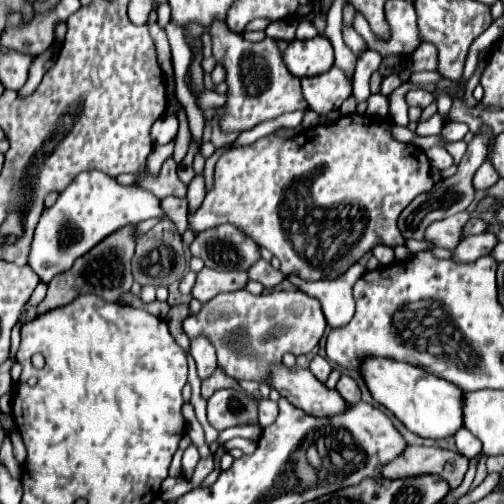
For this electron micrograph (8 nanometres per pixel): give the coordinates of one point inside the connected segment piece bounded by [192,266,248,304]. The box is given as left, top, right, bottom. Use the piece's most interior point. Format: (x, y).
(209, 283)

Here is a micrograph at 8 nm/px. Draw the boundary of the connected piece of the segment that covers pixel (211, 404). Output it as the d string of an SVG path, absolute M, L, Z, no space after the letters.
M234 388L220 390L208 400L208 422L218 432L254 424L258 422L258 400Z

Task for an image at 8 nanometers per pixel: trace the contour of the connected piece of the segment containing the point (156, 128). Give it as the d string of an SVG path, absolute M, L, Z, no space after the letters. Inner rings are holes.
M164 114L160 116L160 120L154 122L152 126L152 142L154 144L166 144L170 142L178 132L178 120L174 114Z

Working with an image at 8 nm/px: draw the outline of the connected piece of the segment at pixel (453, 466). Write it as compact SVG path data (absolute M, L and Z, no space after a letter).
M408 446L396 460L384 466L384 478L398 480L404 476L422 476L422 474L436 474L444 476L450 484L450 490L458 488L464 480L468 470L468 458L442 450L442 448L424 448L424 446Z

